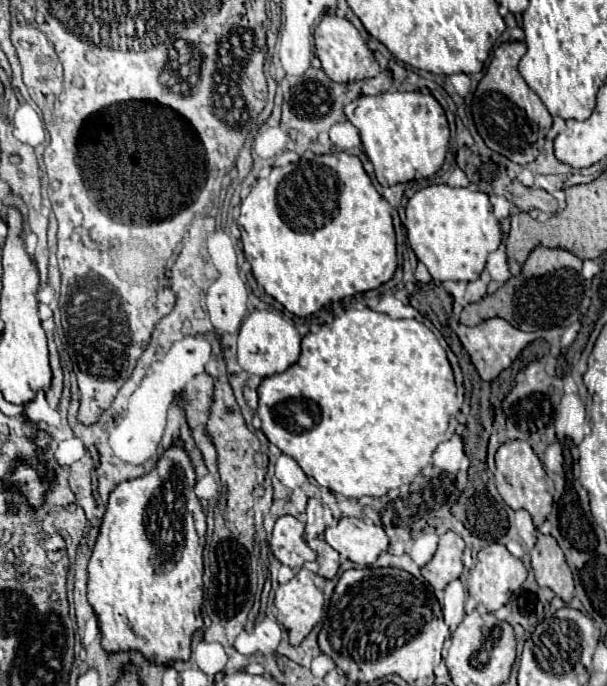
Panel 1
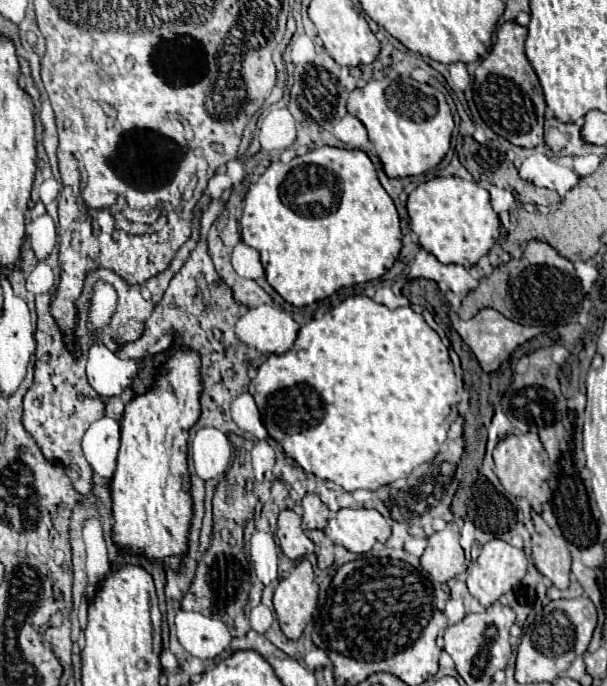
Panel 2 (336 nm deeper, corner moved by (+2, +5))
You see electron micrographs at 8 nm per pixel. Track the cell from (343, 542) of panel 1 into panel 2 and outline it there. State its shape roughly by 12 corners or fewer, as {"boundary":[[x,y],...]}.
{"boundary":[[341,508],[325,526],[355,554],[386,543],[391,526],[377,510]]}

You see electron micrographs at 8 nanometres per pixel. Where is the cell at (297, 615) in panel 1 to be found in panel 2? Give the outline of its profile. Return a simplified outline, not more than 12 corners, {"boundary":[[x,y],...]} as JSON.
{"boundary":[[309,560],[279,582],[273,604],[287,638],[313,619],[321,593]]}

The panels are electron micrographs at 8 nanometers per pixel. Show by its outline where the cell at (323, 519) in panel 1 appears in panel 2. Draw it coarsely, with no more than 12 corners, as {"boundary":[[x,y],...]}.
{"boundary":[[317,494],[301,500],[303,522],[309,530],[325,528],[331,516]]}

